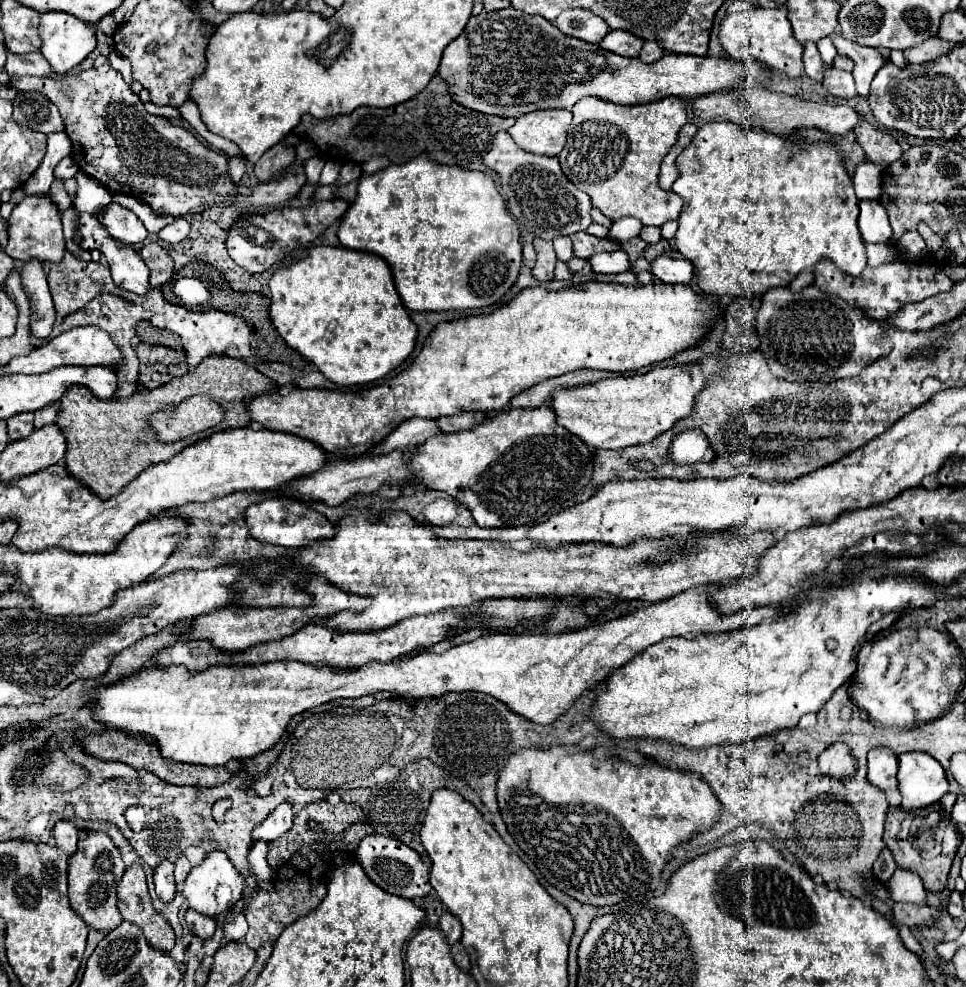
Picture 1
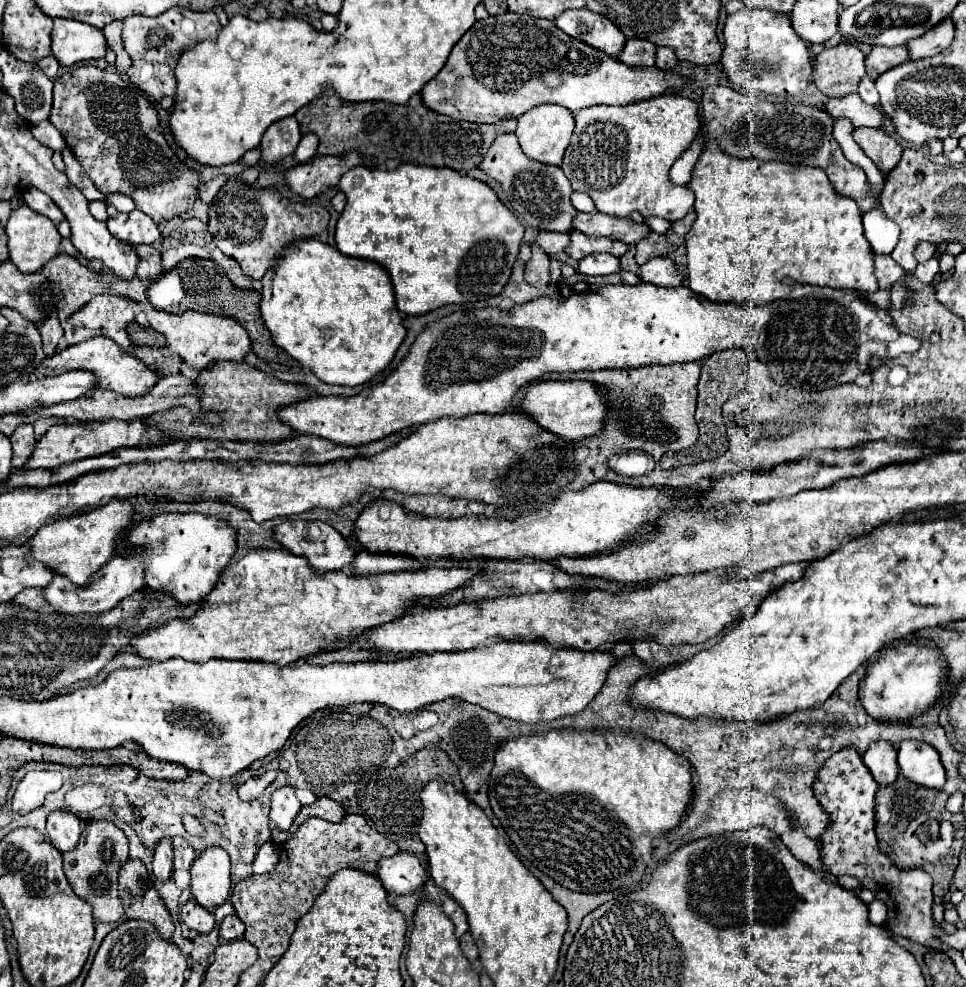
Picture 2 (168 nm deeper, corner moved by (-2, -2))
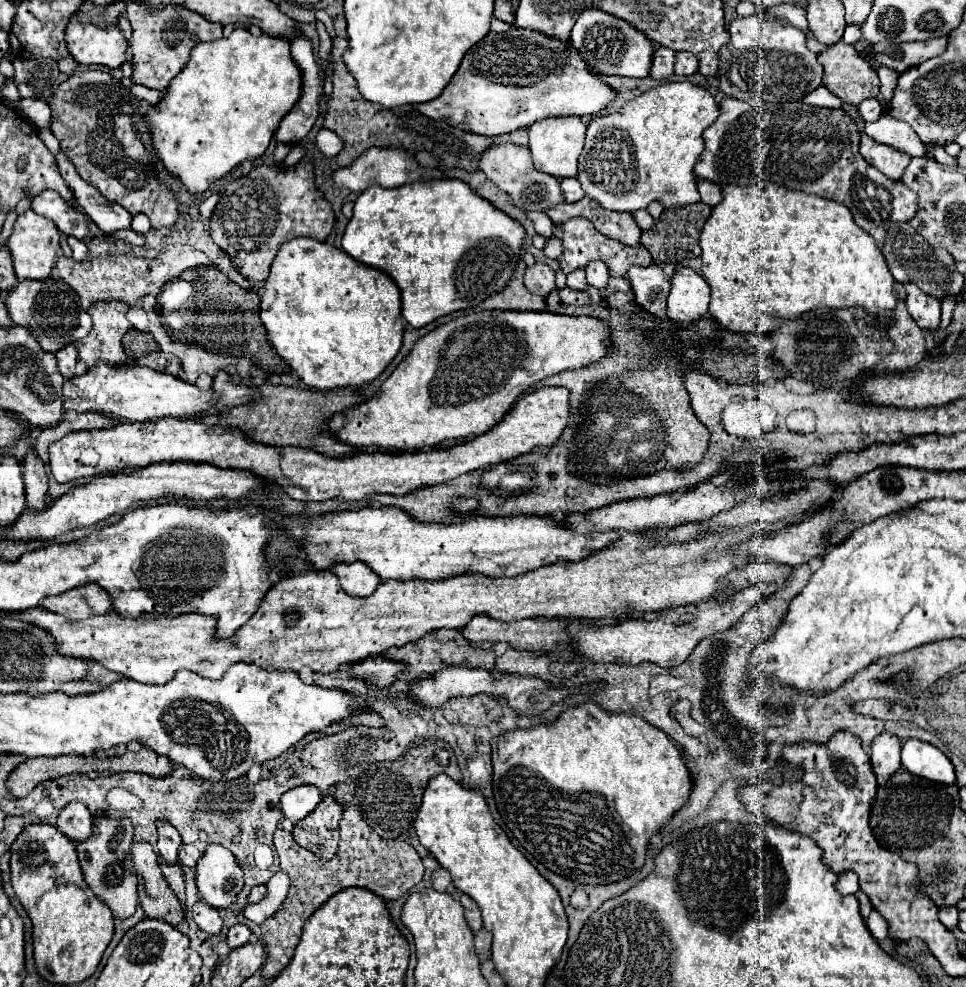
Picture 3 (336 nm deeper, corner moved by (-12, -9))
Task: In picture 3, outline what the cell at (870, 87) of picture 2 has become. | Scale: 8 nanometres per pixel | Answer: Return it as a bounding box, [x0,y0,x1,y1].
[859,98,883,120]

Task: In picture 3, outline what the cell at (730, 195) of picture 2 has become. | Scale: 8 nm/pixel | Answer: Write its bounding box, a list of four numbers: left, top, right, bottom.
[699,180,895,334]

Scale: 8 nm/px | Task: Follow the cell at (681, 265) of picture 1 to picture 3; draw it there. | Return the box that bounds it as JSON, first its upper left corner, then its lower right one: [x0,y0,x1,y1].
[627,264,675,314]

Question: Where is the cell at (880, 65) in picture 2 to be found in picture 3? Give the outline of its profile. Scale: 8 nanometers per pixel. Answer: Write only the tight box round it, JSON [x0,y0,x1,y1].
[875,64,899,102]

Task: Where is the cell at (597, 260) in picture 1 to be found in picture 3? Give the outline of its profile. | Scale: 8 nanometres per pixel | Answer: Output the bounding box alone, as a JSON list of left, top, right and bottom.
[585,260,609,288]

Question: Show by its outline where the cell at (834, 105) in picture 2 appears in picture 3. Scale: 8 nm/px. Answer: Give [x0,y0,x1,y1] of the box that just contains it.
[865,114,925,156]

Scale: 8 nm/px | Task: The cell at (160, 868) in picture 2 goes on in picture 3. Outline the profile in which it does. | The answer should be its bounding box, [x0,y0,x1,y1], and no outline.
[157,822,181,864]

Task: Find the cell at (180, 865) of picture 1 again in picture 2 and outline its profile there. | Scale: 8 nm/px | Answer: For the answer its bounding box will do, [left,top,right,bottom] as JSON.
[173,837,195,869]

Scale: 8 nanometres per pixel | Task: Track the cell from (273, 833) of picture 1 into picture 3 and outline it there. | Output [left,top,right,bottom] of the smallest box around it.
[281,786,321,824]

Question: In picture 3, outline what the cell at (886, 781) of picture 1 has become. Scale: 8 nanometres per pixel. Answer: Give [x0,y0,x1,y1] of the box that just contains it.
[871,734,901,780]

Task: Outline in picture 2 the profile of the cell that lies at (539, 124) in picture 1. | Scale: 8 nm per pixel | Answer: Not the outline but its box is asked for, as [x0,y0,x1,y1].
[515,103,575,165]

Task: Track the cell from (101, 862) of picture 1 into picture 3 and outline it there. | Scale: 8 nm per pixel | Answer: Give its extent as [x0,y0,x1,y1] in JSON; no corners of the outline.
[77,816,137,918]

